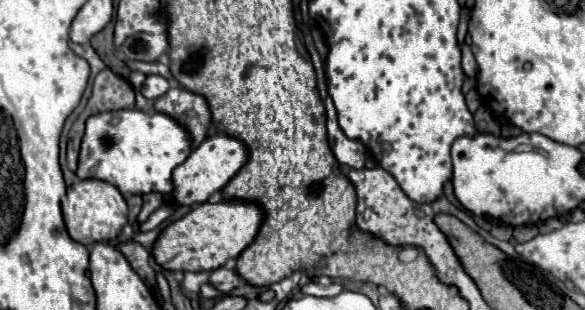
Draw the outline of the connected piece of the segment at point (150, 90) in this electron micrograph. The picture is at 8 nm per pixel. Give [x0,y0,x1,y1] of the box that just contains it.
[140,76,170,100]

